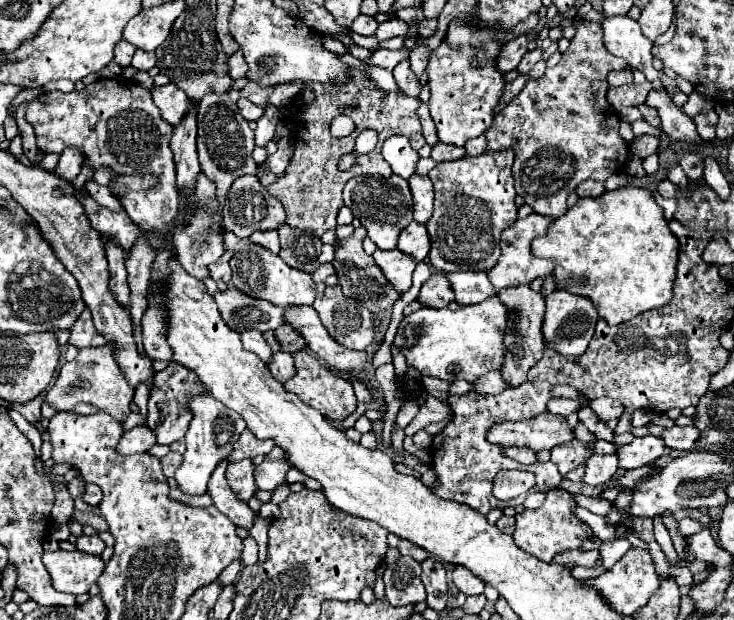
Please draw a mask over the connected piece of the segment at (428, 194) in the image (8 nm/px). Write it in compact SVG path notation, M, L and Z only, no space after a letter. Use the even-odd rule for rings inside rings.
M410 176L410 190L414 198L414 220L420 224L426 224L432 216L432 202L434 202L434 188L428 180L428 176Z

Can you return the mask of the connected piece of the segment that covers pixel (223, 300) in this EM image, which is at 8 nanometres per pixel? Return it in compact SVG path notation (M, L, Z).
M230 286L224 292L216 292L214 300L220 308L220 314L226 326L236 332L244 332L250 328L266 332L266 330L274 330L284 324L282 308L266 300L250 298L238 292L234 286Z

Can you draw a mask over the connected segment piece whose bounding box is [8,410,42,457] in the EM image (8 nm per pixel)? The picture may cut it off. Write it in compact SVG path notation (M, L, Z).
M8 410L8 414L18 429L23 432L23 434L31 442L36 456L41 457L42 439L40 431L35 426L30 424L18 411Z

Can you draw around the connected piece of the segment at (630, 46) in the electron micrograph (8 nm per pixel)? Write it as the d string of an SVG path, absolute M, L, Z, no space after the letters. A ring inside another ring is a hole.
M612 16L602 20L604 30L604 46L610 54L620 56L628 62L628 66L638 68L648 80L660 78L667 92L672 97L678 90L674 79L664 76L656 68L652 68L652 42L646 40L646 36L640 32L640 26L636 20L630 20L628 16Z

